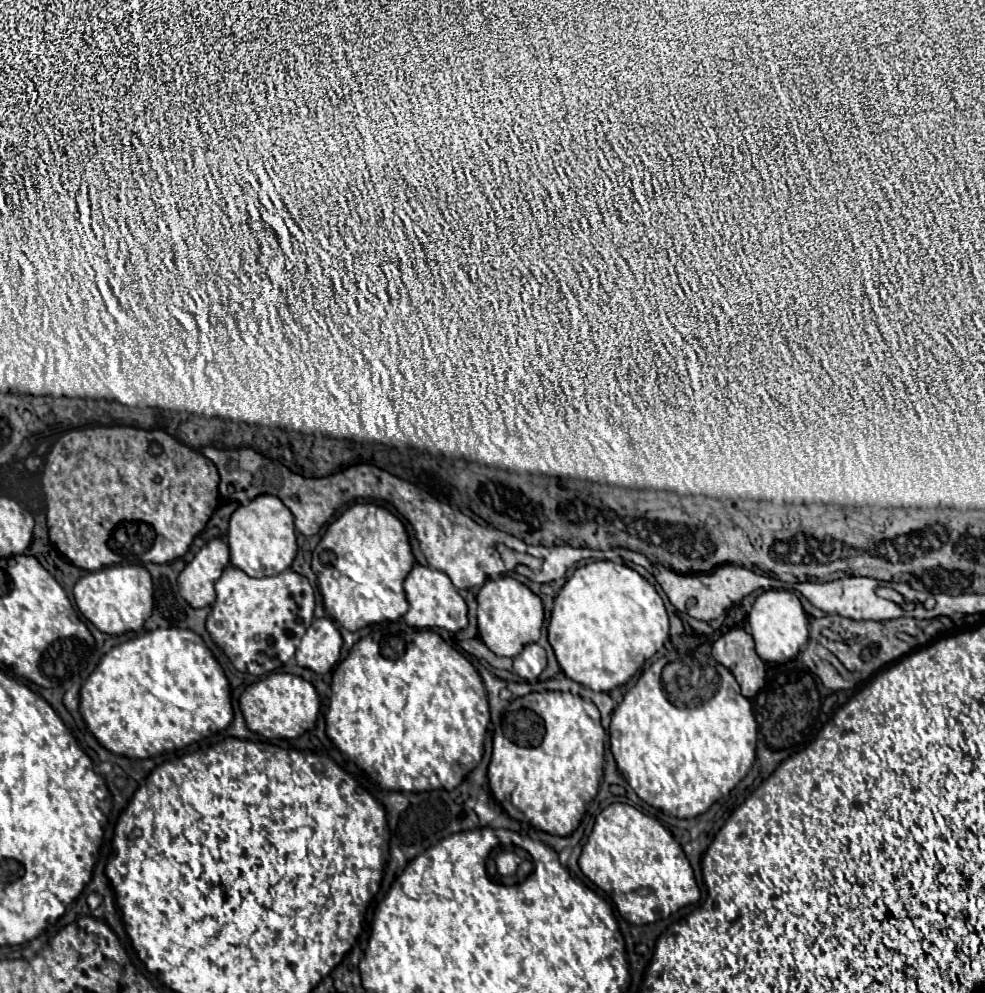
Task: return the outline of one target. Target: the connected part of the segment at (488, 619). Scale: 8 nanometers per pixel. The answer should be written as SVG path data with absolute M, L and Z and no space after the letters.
M512 577L488 579L478 593L478 635L490 651L502 657L516 657L524 645L540 639L544 607L538 595Z

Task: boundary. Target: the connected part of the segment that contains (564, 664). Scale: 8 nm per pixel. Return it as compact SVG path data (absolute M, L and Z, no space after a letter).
M609 560L591 561L578 567L554 599L554 611L548 625L548 641L566 677L590 687L592 691L608 693L614 687L626 685L634 673L650 659L668 639L668 613L662 597L638 571L616 565Z

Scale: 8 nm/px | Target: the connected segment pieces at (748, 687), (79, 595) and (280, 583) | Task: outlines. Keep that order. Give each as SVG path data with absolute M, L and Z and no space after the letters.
M730 629L724 633L712 645L712 657L730 669L744 697L754 697L764 687L764 661L754 651L752 635L748 635L744 629Z
M112 565L80 577L74 587L74 599L80 613L96 625L102 633L122 635L126 631L140 631L154 607L152 577L143 565Z
M228 565L222 577L216 581L216 601L212 605L212 613L206 621L206 629L212 635L214 643L228 655L238 671L264 675L282 669L296 651L300 637L304 637L308 625L314 621L314 589L310 587L304 575L298 575L292 569L286 569L274 577L250 577L244 571Z

